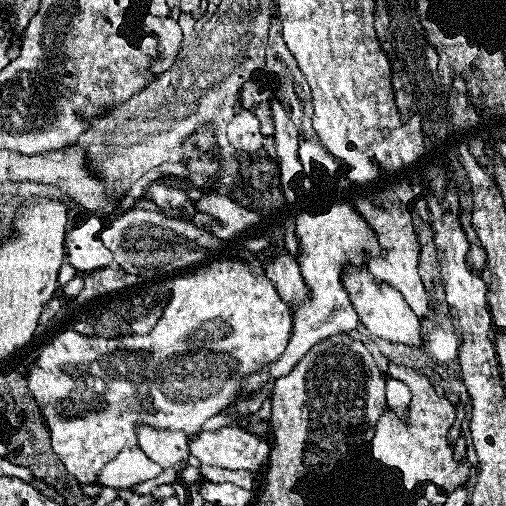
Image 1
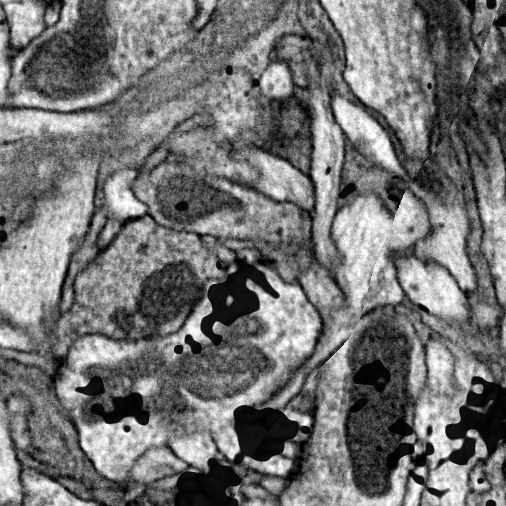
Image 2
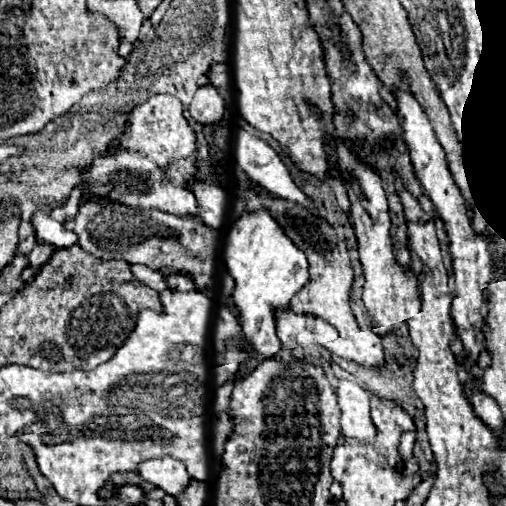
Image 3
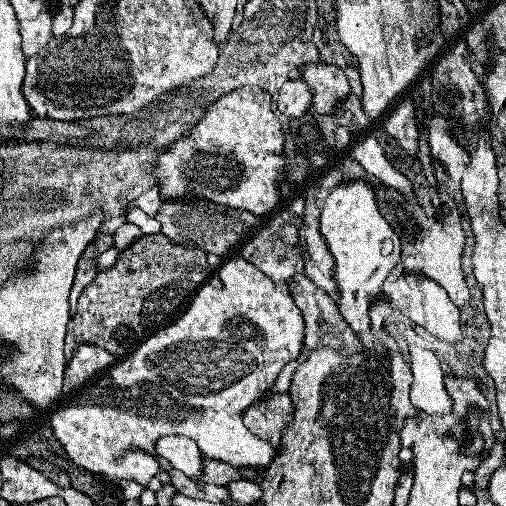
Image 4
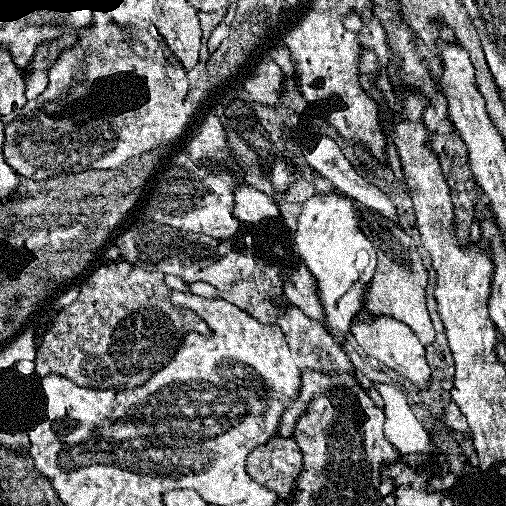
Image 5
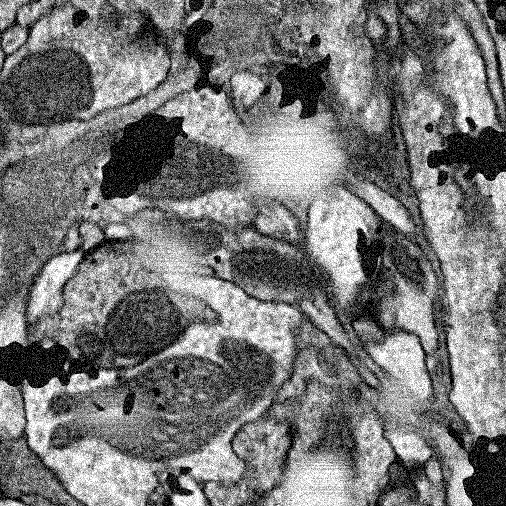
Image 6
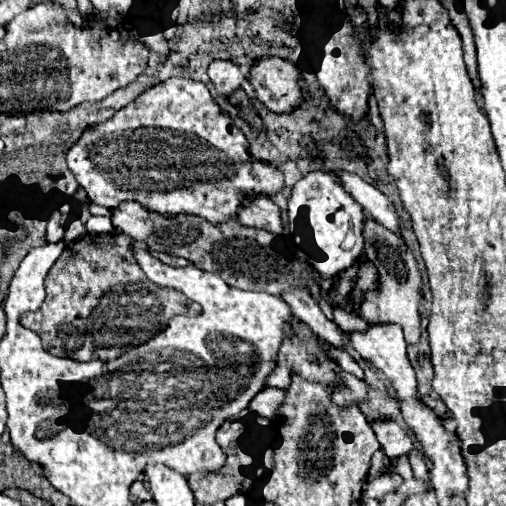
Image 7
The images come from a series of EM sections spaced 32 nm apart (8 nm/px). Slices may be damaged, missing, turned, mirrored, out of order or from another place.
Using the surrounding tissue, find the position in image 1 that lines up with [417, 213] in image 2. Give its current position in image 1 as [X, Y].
[369, 233]

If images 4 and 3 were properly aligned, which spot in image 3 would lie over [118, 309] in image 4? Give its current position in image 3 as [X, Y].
[41, 326]

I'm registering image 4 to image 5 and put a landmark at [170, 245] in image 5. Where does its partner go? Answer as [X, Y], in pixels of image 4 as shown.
[214, 224]

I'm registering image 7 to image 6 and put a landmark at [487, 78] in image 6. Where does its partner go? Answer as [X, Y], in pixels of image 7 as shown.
[465, 66]

